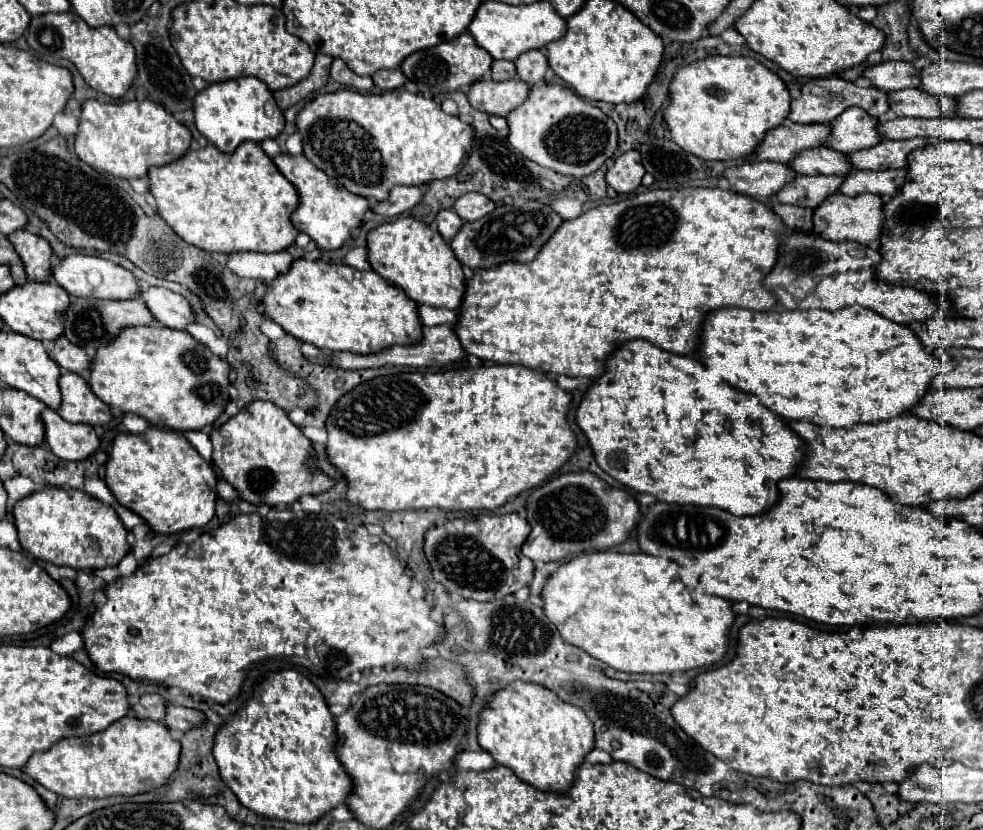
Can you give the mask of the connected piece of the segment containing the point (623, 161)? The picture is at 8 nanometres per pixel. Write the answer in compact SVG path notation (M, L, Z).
M630 150L614 160L614 164L608 168L606 180L618 194L630 194L640 186L644 174L646 170L640 164L638 150Z

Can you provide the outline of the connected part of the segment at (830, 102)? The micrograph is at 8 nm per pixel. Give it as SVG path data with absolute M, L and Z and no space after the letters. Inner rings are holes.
M834 76L810 80L802 86L800 92L802 92L802 96L792 100L792 110L788 114L788 120L798 122L798 124L828 124L850 106L858 106L858 108L866 110L872 118L880 118L888 112L886 92L882 92L878 88L862 88L862 86L856 86L854 82L834 78Z

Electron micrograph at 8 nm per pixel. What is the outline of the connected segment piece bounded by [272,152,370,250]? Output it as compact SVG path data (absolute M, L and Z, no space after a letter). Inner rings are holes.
M278 154L272 158L278 170L294 184L300 204L290 214L290 220L298 232L304 232L310 236L312 242L316 242L322 250L336 250L346 240L350 240L350 232L362 224L364 212L368 212L368 200L362 196L356 196L348 192L338 180L328 178L320 168L316 168L306 156L292 156L292 154Z

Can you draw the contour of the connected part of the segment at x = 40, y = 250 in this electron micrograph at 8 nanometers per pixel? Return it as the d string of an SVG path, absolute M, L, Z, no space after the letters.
M16 230L8 234L8 240L18 252L28 280L48 282L50 280L50 258L52 258L50 244L44 238L30 234L26 230Z

